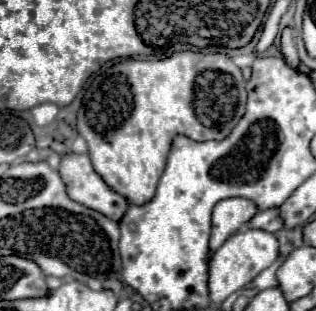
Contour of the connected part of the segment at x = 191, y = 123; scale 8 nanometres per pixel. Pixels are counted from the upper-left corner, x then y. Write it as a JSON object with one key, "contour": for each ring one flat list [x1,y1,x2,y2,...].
{"contour":[[183,51,183,53,175,53,171,55,169,59,159,59,159,61,151,61,151,59,127,59,127,61,121,61,121,63,115,63,99,73,95,73,85,89,85,95,83,95,83,105,77,113,77,131,79,135,87,141,89,145,89,157,91,157,91,163,95,167,95,171,101,175,101,179,119,195,123,195,129,205,145,205,153,199,155,195,155,189,157,189,157,183,159,183,159,177,165,169,165,163,167,163,167,155,171,151,171,143,177,135,187,135,189,139,193,141,209,141,209,139,215,139,215,141,223,141,233,129,235,125,241,121,241,117,245,115,245,107,247,107,247,91,245,91,245,77,241,73,241,69,225,55,221,53,215,53,215,55,201,55,201,53,193,53,193,51]]}

